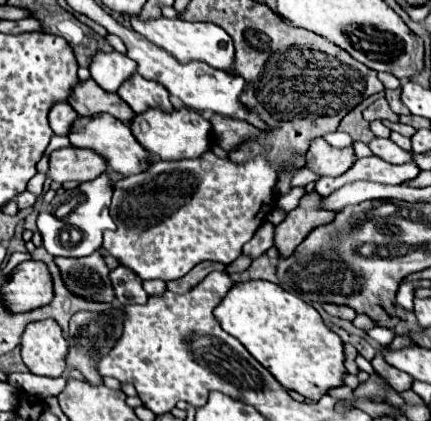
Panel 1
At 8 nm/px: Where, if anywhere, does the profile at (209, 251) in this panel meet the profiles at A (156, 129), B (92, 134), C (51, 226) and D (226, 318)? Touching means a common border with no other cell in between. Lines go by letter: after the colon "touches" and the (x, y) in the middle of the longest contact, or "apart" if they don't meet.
A: touches (178, 159)
B: touches (137, 172)
C: touches (110, 216)
D: apart

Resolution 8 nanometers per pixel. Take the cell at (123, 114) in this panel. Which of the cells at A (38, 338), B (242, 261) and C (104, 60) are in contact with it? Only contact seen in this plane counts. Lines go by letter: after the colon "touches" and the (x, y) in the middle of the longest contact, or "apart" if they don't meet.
A: apart
B: apart
C: touches (101, 86)

